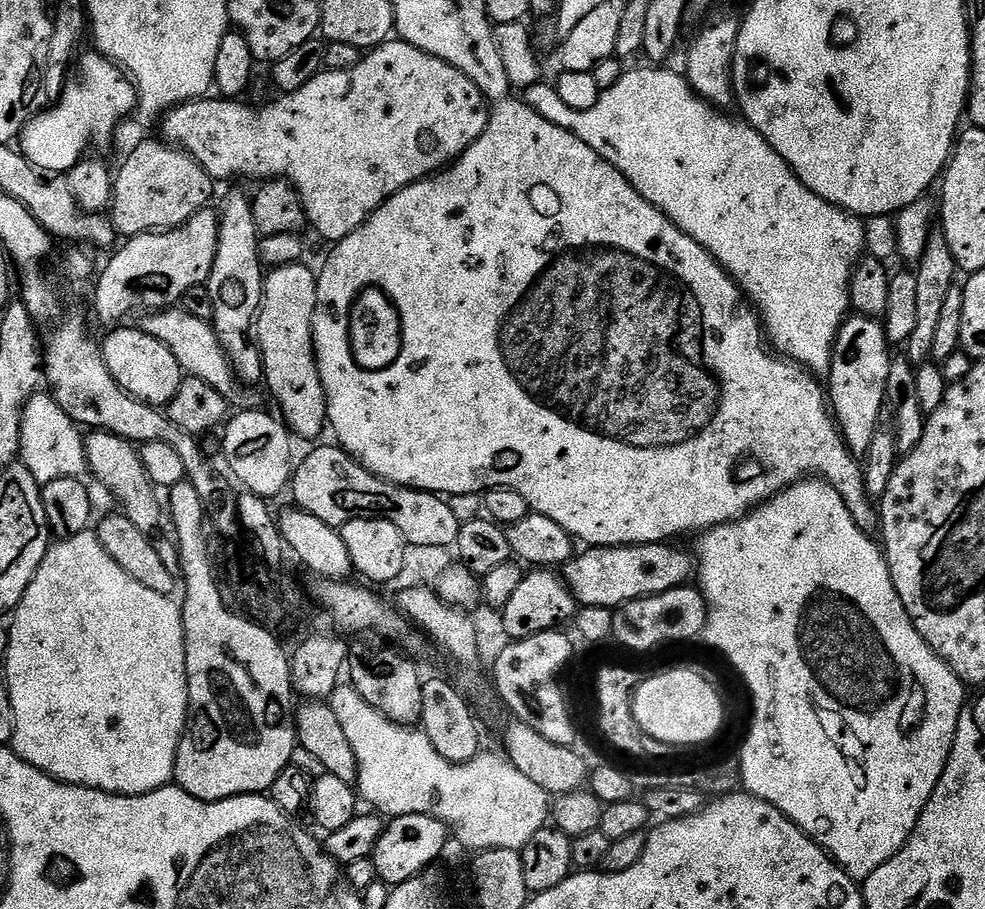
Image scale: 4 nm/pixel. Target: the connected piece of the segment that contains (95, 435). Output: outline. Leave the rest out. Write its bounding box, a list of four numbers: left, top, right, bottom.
[87,431,160,530]

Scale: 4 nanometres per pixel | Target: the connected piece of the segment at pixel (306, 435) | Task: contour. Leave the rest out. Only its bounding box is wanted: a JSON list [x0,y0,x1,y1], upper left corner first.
[256,264,328,440]

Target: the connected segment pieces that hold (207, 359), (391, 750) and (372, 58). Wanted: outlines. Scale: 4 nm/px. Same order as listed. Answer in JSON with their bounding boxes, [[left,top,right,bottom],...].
[[142,306,253,410],[330,682,550,854],[159,38,490,242]]

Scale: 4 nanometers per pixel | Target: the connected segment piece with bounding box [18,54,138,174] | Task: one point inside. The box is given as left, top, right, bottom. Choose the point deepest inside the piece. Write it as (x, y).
(89, 111)

